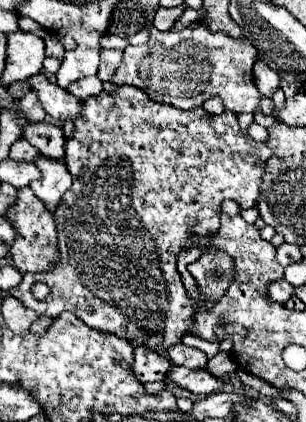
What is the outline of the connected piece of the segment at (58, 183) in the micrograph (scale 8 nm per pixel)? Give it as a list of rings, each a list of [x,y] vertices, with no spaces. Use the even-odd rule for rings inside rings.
[[[37,155],[35,165],[43,173],[43,177],[31,183],[31,189],[39,199],[47,203],[49,211],[55,211],[63,193],[71,187],[71,173],[67,171],[63,159],[49,159],[45,155]]]

